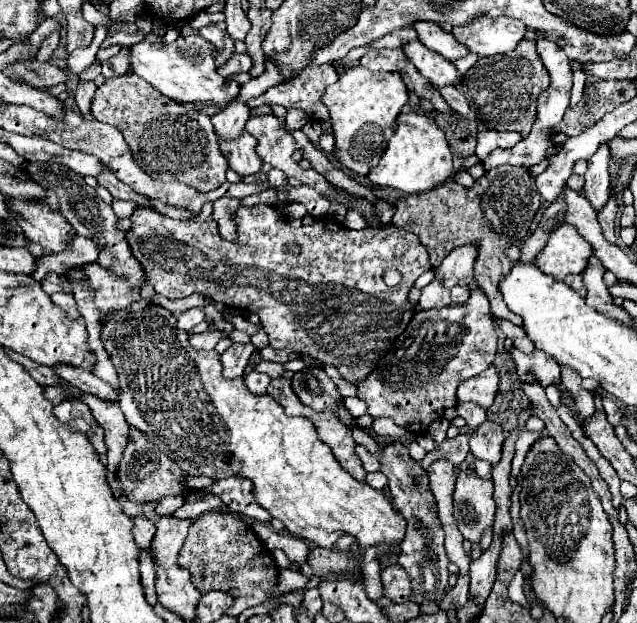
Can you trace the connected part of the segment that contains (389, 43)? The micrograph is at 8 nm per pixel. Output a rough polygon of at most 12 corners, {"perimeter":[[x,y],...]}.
{"perimeter":[[412,27],[394,29],[370,45],[388,49],[402,49],[408,41],[416,39]]}

